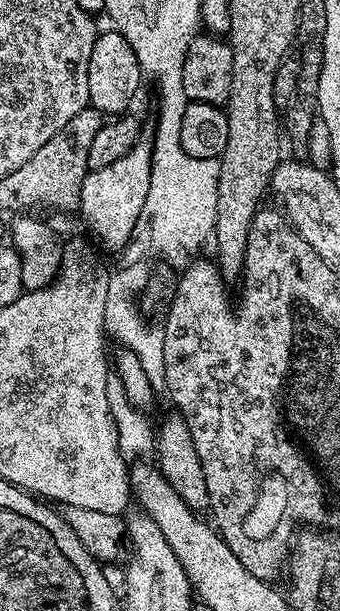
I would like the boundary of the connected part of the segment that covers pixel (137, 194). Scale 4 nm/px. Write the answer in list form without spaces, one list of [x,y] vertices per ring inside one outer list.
[[[140,136],[133,149],[113,165],[90,170],[83,179],[80,214],[90,231],[111,251],[122,252],[131,240],[137,217],[144,208],[149,193],[149,177],[152,173],[152,145],[148,136]]]

